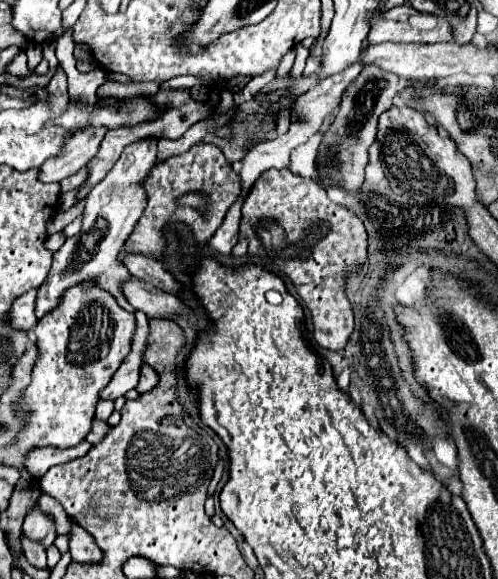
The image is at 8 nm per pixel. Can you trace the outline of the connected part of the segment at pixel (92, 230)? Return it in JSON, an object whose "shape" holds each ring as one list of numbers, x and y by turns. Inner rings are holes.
{"shape":[[139,139,121,153,119,161,113,165,113,169,107,173,107,177,93,187,93,191,87,197,85,211,83,211,83,229,81,235,69,237,59,251,53,253,53,265,51,271,45,279,45,283,39,287,37,295,37,317,45,315,55,307,59,295,75,285,81,283,83,279,93,279,99,277,99,285,107,291,111,291,117,299,117,303,125,309,135,313,135,307,129,305,125,293,123,293,123,283,131,279,131,273,127,267,121,267,115,263,115,255,119,253,119,247,125,243,127,235,133,231,133,223,137,223,139,215,143,213,145,207,145,191,139,187,141,181,149,175,155,157,157,157,157,143,159,139]]}

